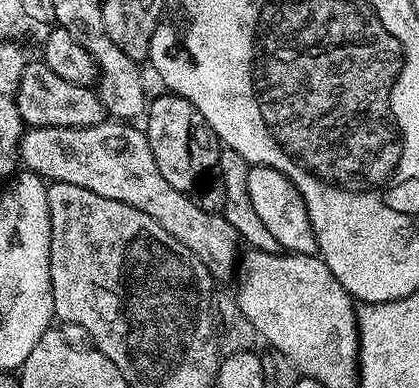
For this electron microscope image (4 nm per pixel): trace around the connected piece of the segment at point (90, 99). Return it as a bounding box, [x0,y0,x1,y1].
[17,61,107,128]

